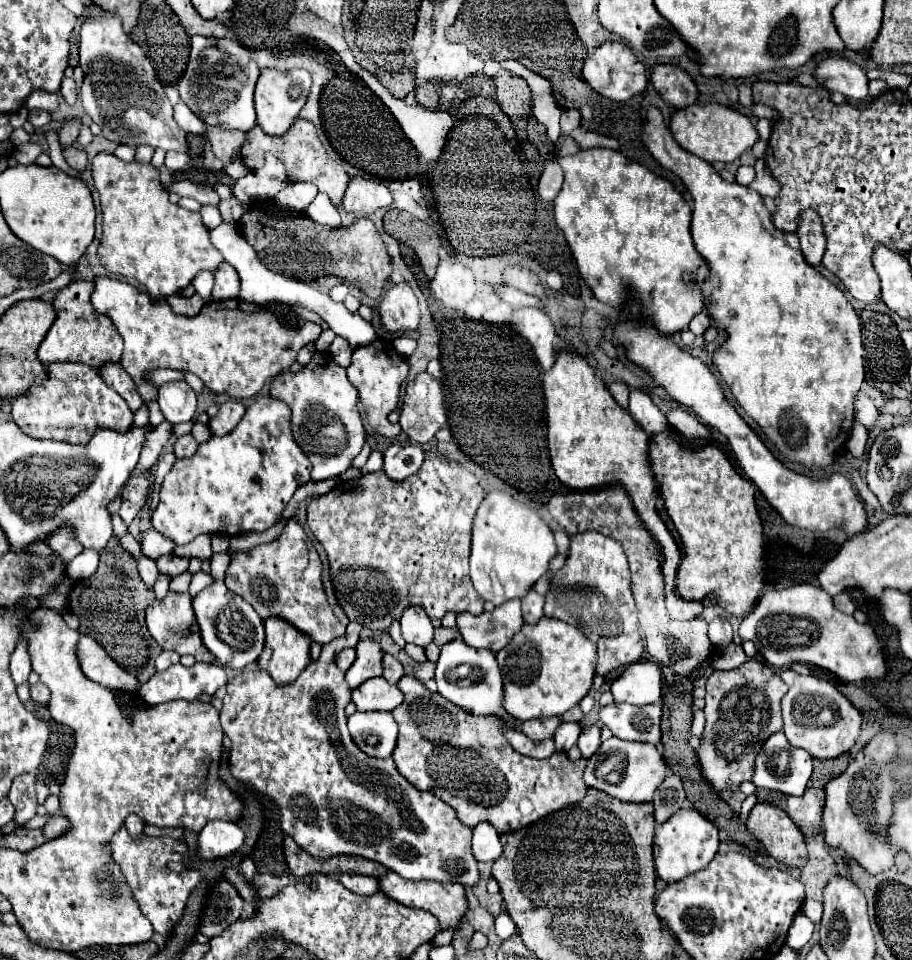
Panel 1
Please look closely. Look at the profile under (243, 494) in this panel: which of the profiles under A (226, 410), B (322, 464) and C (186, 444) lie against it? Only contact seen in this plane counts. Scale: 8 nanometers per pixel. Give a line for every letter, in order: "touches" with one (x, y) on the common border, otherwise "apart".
A: touches (233, 428)
B: touches (292, 435)
C: touches (192, 455)

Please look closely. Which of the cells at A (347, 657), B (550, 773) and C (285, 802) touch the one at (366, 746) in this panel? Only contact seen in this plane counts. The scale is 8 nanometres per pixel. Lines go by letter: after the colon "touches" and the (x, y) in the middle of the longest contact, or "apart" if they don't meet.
A: apart
B: touches (398, 732)
C: touches (359, 748)

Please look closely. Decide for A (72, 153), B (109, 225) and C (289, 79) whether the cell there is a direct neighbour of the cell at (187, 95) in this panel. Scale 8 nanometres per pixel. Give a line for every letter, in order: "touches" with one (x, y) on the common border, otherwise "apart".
A: apart
B: apart
C: touches (253, 98)

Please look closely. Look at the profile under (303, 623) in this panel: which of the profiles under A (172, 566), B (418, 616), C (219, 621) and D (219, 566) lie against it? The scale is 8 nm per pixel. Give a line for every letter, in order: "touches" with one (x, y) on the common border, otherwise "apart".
A: apart
B: apart
C: touches (243, 599)
D: touches (227, 567)

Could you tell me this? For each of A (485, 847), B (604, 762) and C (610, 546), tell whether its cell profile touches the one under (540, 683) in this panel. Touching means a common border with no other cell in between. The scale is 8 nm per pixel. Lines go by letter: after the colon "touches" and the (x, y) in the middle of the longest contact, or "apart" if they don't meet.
A: apart
B: apart
C: touches (581, 633)

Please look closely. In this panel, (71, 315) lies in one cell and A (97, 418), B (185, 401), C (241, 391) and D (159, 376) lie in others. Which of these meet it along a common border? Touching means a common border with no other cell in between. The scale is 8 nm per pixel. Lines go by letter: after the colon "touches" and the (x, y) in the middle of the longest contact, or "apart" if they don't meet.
A: touches (74, 362)
B: apart
C: touches (109, 319)
D: apart

